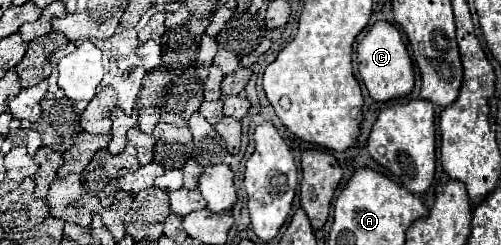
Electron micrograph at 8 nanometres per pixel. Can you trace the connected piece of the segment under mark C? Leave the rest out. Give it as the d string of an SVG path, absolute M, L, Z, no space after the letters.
M379 20L375 22L369 32L363 36L363 40L357 46L357 64L359 64L359 76L365 82L369 94L373 100L387 102L391 98L405 96L413 90L415 84L415 74L413 74L413 62L407 52L407 46L403 44L403 38L399 30L385 22Z

